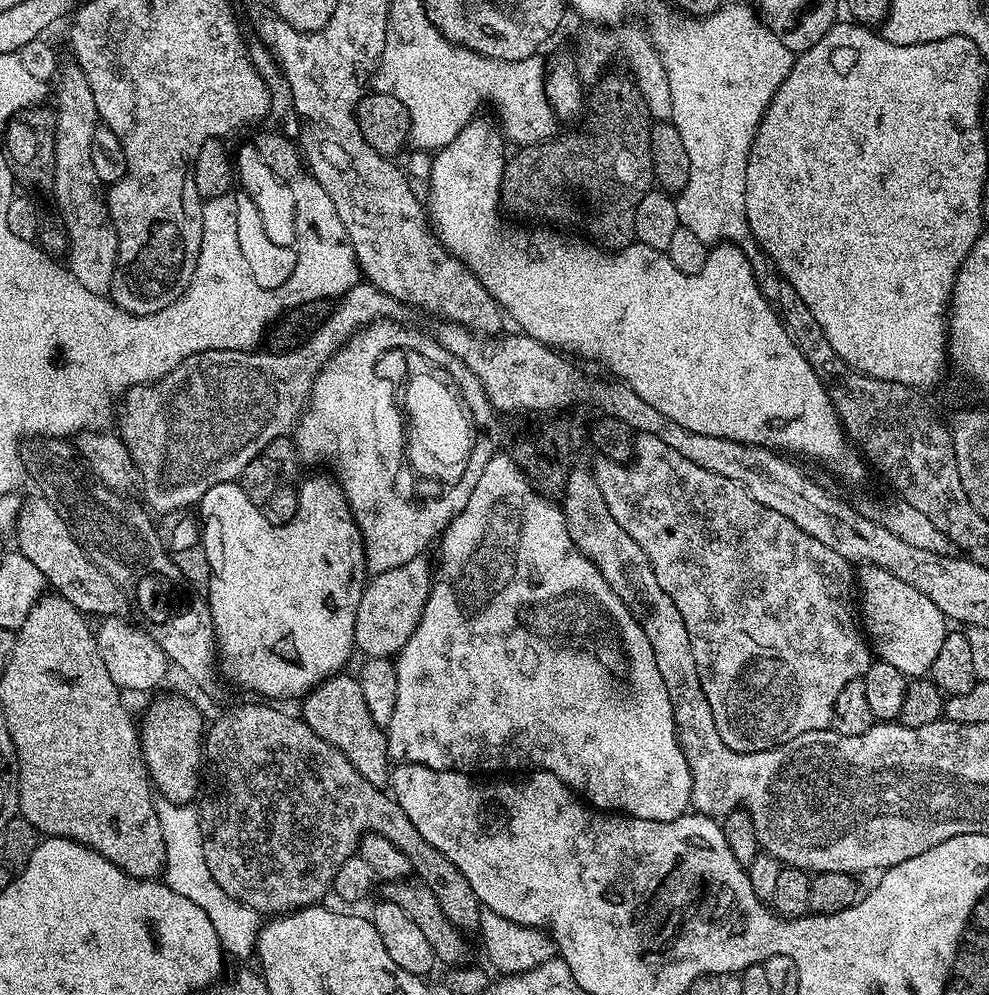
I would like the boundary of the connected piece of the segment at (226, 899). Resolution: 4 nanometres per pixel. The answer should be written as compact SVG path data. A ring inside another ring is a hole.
M160 798L156 800L156 813L164 839L163 883L168 884L170 890L182 894L182 898L190 898L194 906L206 910L206 918L210 918L210 923L220 939L220 946L229 957L251 957L256 950L256 936L262 927L261 917L254 909L230 898L230 894L226 894L222 886L214 882L210 870L206 870L206 858L202 854L199 811L192 804L172 804Z

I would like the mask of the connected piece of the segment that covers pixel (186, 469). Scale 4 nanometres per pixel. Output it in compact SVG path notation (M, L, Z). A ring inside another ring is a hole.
M359 282L345 293L333 307L330 318L322 322L320 329L298 348L286 352L271 350L206 350L187 356L174 370L152 384L136 384L123 393L124 405L119 405L118 435L125 444L136 468L138 484L144 487L143 503L153 513L179 512L199 505L210 486L239 481L242 470L250 466L253 458L274 438L289 435L300 423L316 376L324 369L324 363L357 332L377 322L403 321L405 305L390 294L378 290L373 284Z

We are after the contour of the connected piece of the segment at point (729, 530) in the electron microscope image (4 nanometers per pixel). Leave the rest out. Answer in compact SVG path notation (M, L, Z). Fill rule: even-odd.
M641 432L635 437L632 459L627 464L619 464L607 458L597 461L597 464L591 465L592 476L598 482L598 490L602 490L602 498L606 498L606 506L610 506L614 522L618 522L618 526L622 526L622 530L626 530L626 534L630 534L630 538L642 546L654 570L654 578L658 578L658 586L670 594L674 606L678 606L678 614L682 614L682 622L686 622L686 634L690 634L690 650L694 650L698 678L702 682L706 702L710 702L710 714L714 714L714 726L718 726L722 742L735 752L761 752L782 746L790 742L790 738L798 738L798 734L825 731L831 725L834 702L838 694L842 694L842 686L851 680L861 679L874 659L854 611L853 565L834 554L834 550L828 546L822 546L818 538L810 538L806 530L794 526L794 522L778 514L778 510L770 510L770 506L754 502L746 489L730 482L730 478L722 478L722 474L710 474L710 470L694 466L690 458L682 458L678 450L666 446L666 442L662 442L662 438L654 438L654 434Z

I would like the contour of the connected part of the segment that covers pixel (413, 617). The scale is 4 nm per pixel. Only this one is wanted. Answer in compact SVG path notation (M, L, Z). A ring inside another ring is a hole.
M419 555L410 562L406 562L397 568L391 568L385 572L375 573L364 586L362 602L358 602L358 618L354 622L354 638L356 648L364 651L365 657L395 657L404 649L410 634L414 632L420 621L422 610L428 601L428 595L432 589L434 568L431 563L424 561L425 557Z

